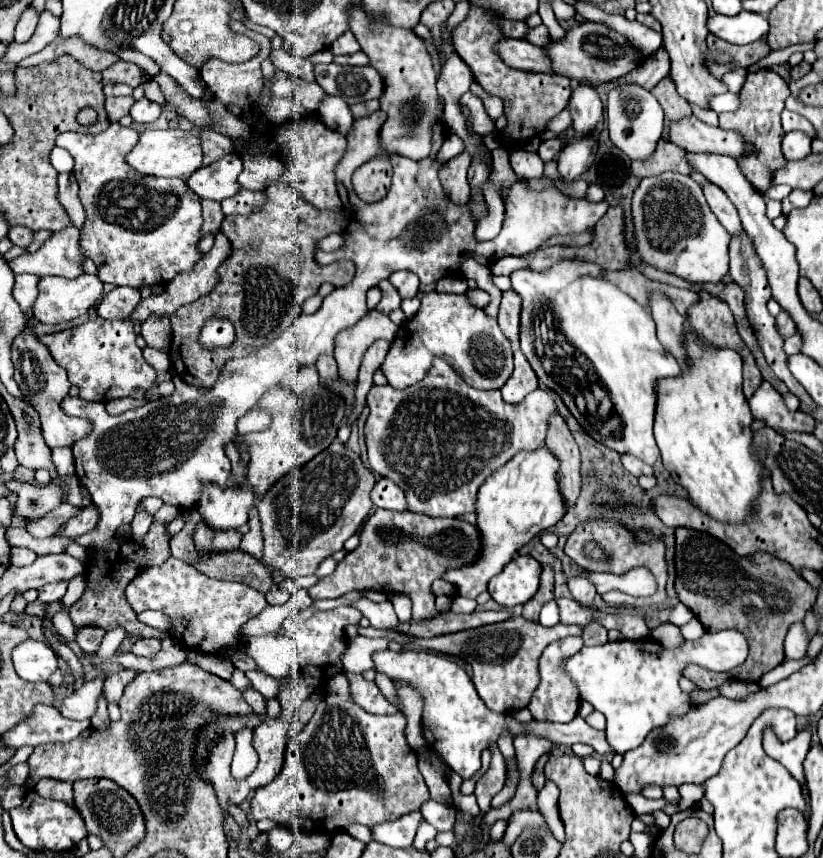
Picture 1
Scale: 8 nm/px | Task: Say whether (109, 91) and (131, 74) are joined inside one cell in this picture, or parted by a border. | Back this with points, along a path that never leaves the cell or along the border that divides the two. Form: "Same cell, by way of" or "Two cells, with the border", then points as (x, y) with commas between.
Two cells, with the border (103, 86), (106, 86), (108, 83), (113, 83), (126, 84), (132, 86), (133, 88)

